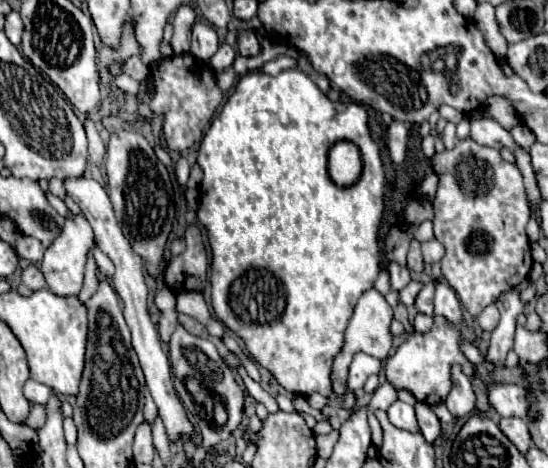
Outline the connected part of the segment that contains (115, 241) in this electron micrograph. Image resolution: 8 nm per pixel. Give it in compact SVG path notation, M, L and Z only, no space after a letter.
M85 176L85 178L73 178L69 182L65 182L65 190L67 190L67 196L73 198L73 202L77 202L85 214L85 218L89 220L93 232L95 232L95 240L99 242L99 248L113 260L115 264L115 274L113 274L113 286L117 290L117 294L121 296L123 304L125 304L125 320L127 320L127 326L131 330L131 340L133 340L133 348L139 356L139 362L141 362L141 368L143 368L143 374L145 374L145 380L147 380L147 386L151 390L151 396L159 408L159 414L165 422L165 428L167 428L167 434L169 434L169 440L177 440L185 434L193 436L193 426L191 422L187 420L185 416L185 410L181 406L181 400L177 398L177 392L173 388L173 382L171 382L171 370L169 370L169 356L163 352L161 348L161 340L159 340L159 334L157 334L157 328L155 324L151 322L149 318L149 312L147 312L147 286L145 286L145 280L143 280L143 258L133 250L133 246L129 244L129 240L123 236L121 232L121 226L113 214L113 206L111 206L111 200L105 192L105 188L95 182L91 176Z

